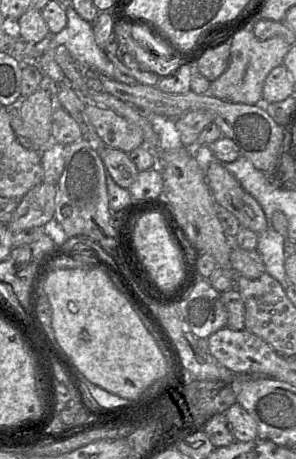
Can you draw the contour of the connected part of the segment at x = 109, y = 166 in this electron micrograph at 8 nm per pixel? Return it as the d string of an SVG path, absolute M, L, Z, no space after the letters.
M105 146L99 150L99 156L106 172L115 183L122 188L128 189L139 173L135 164L129 159L128 154L119 149Z

